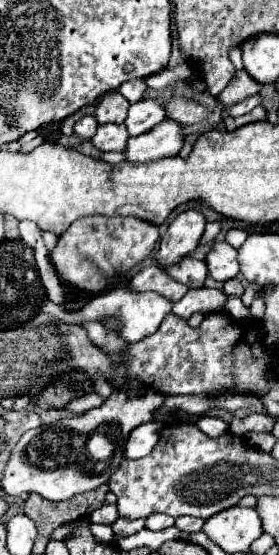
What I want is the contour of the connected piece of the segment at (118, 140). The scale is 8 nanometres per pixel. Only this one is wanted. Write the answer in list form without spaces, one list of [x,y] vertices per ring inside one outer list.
[[[123,123],[121,125],[101,125],[91,141],[101,151],[123,151],[127,147],[129,133]]]

